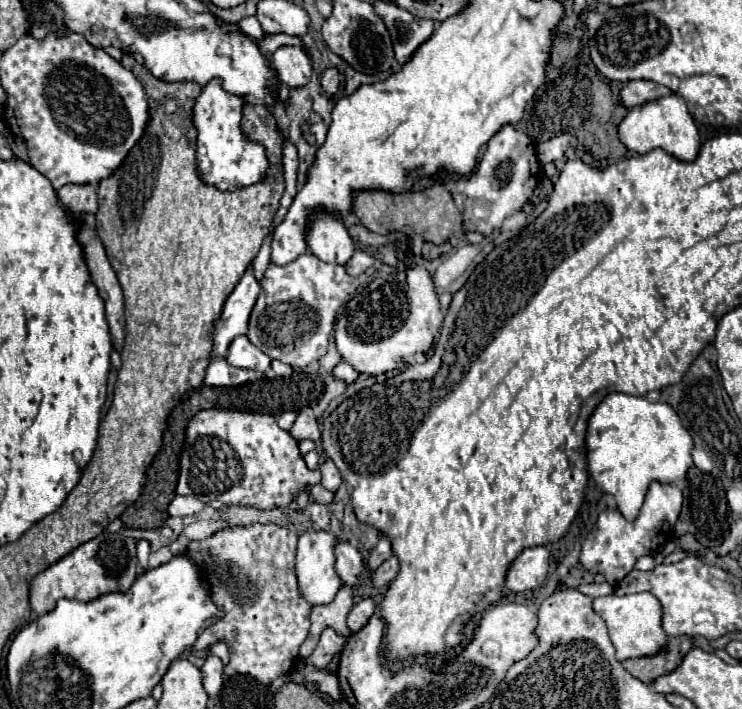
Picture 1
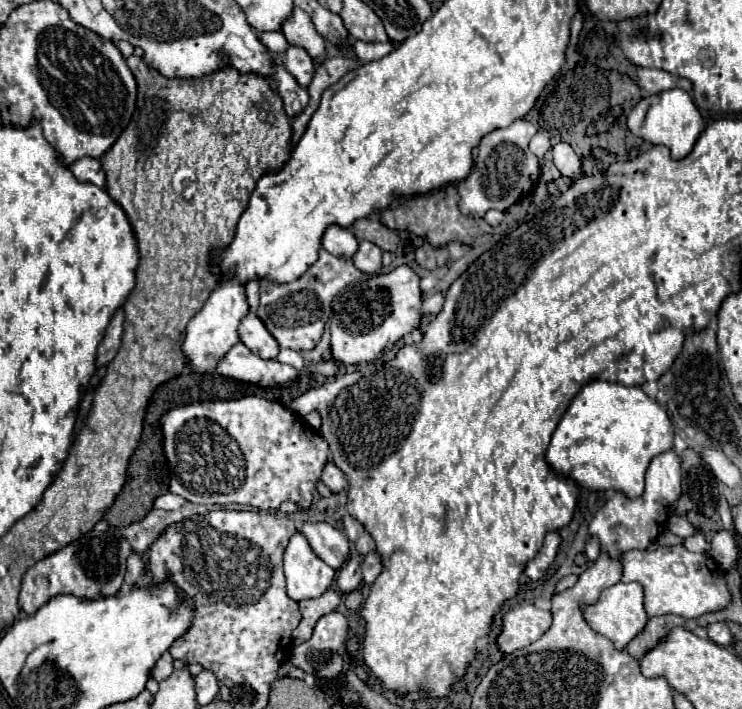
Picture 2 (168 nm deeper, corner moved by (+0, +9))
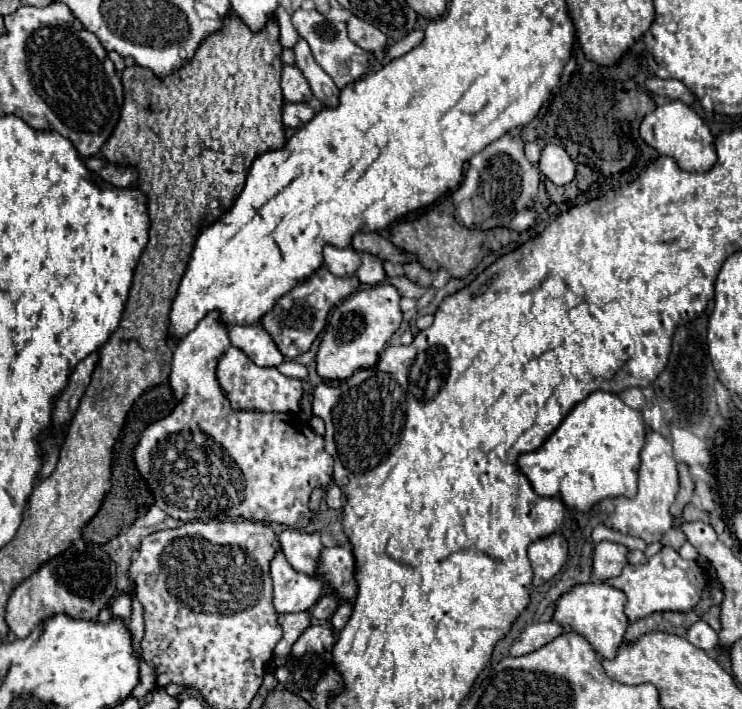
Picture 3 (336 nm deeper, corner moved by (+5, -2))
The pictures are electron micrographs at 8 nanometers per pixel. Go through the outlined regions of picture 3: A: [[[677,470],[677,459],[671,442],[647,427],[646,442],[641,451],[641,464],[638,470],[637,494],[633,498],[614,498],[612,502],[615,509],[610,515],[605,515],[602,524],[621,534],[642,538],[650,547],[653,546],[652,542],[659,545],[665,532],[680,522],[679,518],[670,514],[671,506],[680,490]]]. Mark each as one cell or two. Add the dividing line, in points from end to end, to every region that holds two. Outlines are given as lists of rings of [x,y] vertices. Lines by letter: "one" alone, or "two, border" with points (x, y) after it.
A: one

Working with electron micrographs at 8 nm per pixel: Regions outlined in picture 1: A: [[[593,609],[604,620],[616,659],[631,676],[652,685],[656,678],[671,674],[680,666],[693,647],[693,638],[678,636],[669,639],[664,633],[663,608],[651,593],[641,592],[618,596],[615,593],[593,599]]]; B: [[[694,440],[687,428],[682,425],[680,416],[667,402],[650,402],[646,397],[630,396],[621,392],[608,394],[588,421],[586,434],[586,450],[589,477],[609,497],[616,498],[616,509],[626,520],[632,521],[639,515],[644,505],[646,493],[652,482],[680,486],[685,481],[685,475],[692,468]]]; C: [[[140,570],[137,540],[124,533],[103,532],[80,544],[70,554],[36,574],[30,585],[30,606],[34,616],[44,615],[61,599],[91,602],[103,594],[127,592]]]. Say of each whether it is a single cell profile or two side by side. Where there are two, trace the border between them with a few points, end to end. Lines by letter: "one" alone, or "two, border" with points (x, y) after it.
A: two, border (669, 639), (666, 647), (658, 653), (643, 657), (626, 658), (621, 661)
B: one
C: one

